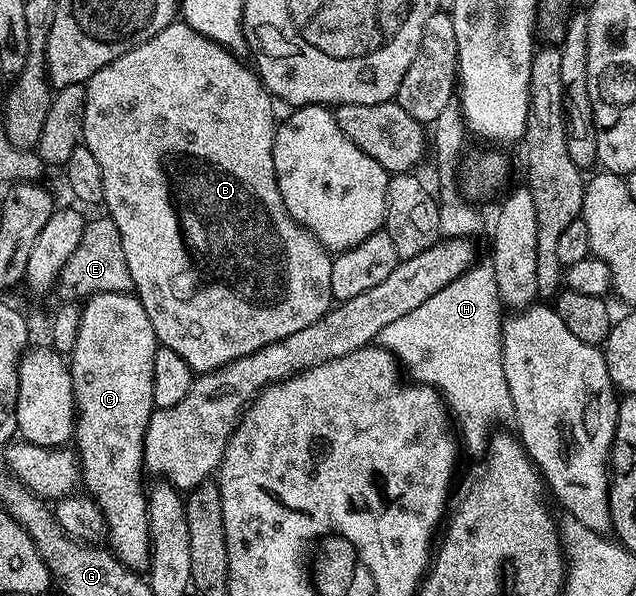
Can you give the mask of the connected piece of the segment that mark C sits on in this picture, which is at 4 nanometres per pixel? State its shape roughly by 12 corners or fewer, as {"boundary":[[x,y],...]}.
{"boundary":[[91,294],[68,356],[80,482],[130,570],[150,565],[142,449],[159,340]]}

